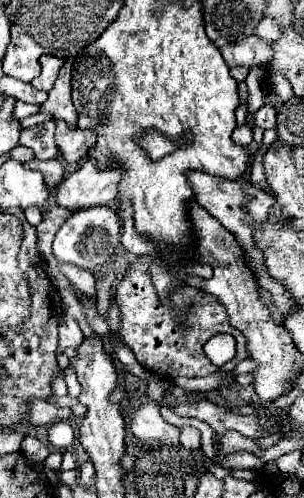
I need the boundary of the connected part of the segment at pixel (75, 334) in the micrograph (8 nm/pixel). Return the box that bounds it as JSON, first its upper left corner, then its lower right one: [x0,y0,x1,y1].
[60,315,82,349]

